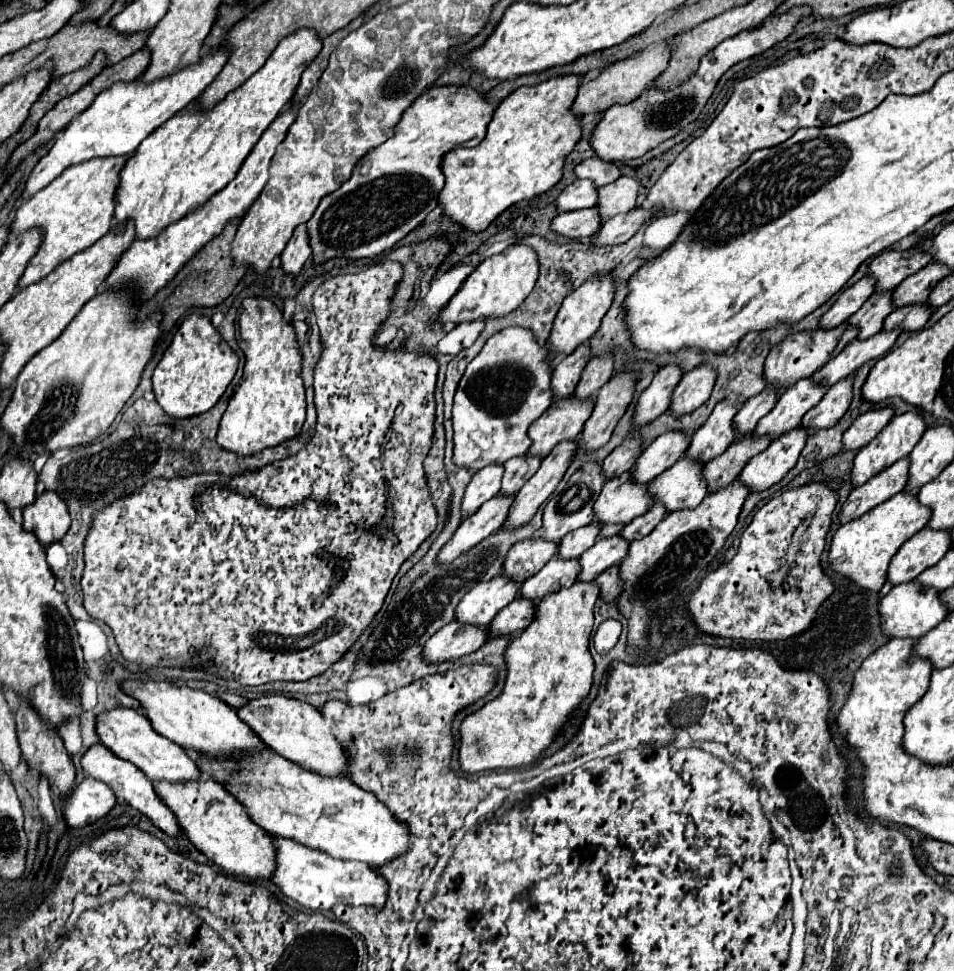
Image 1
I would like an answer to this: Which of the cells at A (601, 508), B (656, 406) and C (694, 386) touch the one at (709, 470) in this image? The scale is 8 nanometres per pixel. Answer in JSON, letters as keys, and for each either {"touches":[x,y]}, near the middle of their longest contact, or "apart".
{"A":"apart","B":"apart","C":"apart"}

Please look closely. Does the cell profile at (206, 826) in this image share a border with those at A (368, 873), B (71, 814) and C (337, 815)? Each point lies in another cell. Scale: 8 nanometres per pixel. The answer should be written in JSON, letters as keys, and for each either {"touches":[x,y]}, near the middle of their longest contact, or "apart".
{"A":{"touches":[275,858]},"B":"apart","C":{"touches":[241,803]}}

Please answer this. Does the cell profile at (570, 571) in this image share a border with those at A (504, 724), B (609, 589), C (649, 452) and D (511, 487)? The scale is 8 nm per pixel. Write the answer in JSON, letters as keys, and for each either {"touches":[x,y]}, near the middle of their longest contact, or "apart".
{"A":{"touches":[556,589]},"B":"apart","C":"apart","D":"apart"}

